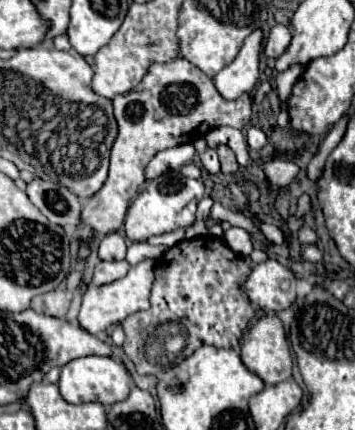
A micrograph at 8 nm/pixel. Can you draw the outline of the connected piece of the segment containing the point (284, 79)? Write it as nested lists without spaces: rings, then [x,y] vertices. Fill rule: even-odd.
[[[295,65],[295,67],[289,67],[287,71],[279,73],[277,79],[275,79],[275,87],[277,87],[277,93],[279,93],[279,99],[281,99],[281,107],[287,109],[287,99],[291,95],[291,89],[293,85],[297,83],[297,79],[301,77],[303,73],[303,67],[301,65]]]

